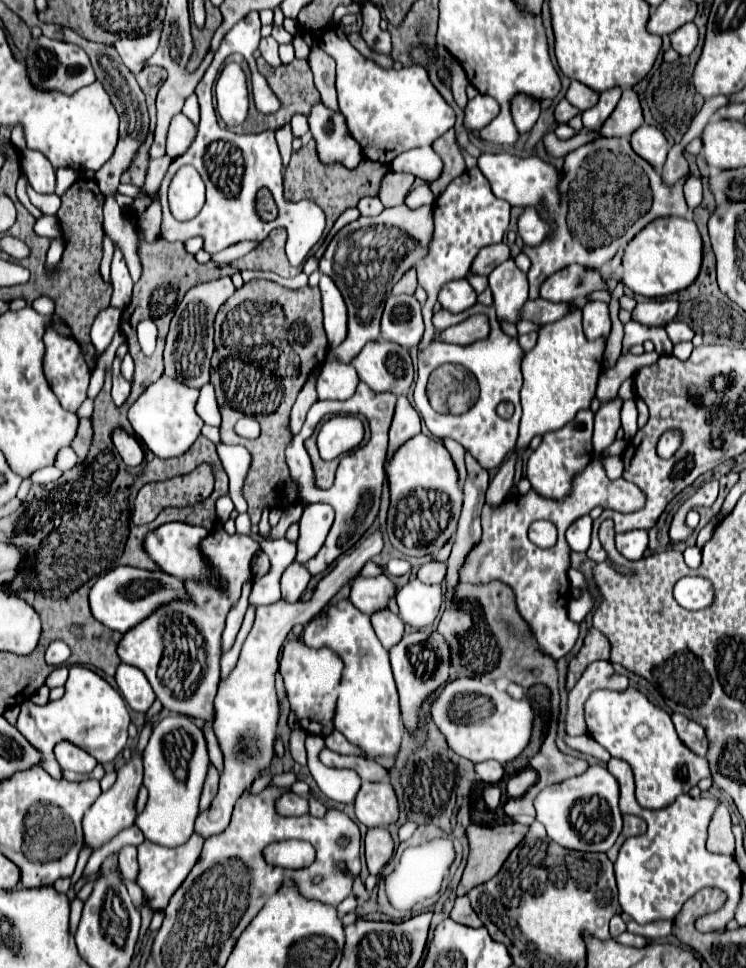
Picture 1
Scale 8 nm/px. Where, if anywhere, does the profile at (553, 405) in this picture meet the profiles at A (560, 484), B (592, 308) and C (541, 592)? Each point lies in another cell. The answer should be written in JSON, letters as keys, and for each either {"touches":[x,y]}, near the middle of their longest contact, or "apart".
{"A":{"touches":[566,423]},"B":{"touches":[583,328]},"C":{"touches":[496,505]}}

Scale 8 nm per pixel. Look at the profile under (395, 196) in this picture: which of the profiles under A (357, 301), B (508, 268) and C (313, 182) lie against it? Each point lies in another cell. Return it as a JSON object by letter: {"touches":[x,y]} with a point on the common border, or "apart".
{"A":{"touches":[394,205]},"B":"apart","C":{"touches":[381,182]}}

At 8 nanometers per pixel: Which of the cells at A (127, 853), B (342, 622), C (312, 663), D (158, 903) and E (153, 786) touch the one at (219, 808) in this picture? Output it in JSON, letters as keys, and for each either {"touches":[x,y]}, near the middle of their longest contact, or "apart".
{"A":"apart","B":{"touches":[315,616]},"C":{"touches":[281,650]},"D":{"touches":[199,834]},"E":{"touches":[195,820]}}

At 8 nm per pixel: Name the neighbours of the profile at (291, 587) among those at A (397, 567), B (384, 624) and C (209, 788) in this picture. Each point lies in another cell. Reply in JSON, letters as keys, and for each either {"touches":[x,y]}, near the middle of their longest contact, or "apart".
{"A":"apart","B":"apart","C":"apart"}

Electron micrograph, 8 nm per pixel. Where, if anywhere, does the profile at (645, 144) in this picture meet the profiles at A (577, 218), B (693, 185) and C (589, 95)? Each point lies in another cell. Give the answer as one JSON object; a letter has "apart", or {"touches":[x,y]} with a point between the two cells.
{"A":{"touches":[642,157]},"B":"apart","C":"apart"}

